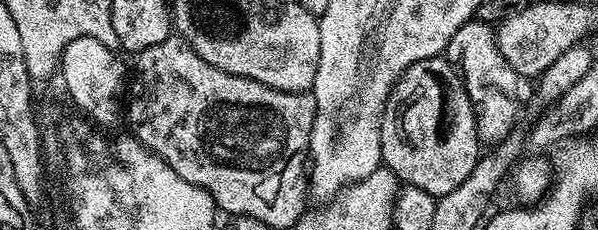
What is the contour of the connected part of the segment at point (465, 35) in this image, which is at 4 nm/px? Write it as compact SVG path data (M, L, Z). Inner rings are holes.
M470 20L451 36L448 57L455 60L461 79L473 101L473 110L477 113L477 134L482 143L496 144L504 140L510 130L518 125L517 113L521 110L522 75L515 72L511 64L499 52L494 27L484 20Z

